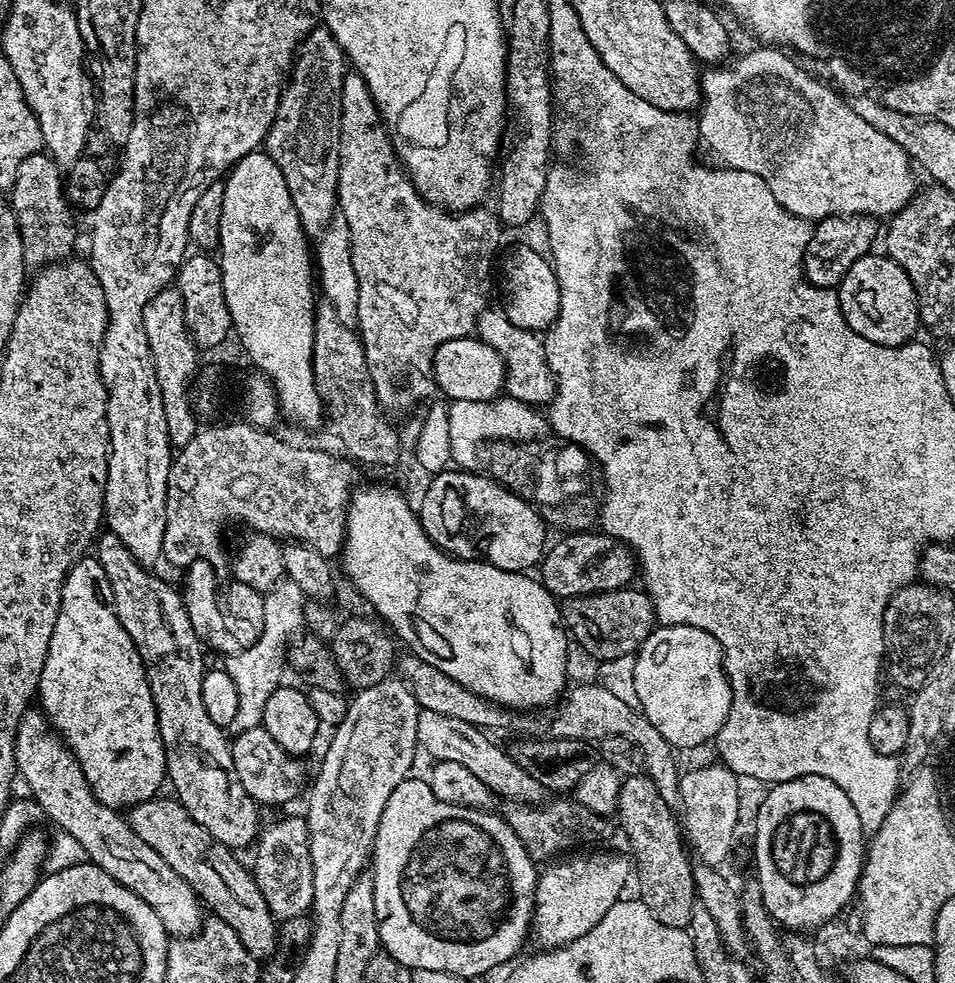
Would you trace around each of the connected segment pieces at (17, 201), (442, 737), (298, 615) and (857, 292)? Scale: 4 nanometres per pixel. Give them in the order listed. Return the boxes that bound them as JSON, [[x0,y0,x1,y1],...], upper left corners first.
[[10,151,76,266],[417,711,547,805],[222,578,306,733],[838,254,921,348]]

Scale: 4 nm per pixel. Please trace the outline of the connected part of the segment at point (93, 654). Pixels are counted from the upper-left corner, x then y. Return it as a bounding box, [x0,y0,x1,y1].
[38,558,166,796]

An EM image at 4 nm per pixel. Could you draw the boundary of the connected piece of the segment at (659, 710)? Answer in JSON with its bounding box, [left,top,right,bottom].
[632,625,733,750]

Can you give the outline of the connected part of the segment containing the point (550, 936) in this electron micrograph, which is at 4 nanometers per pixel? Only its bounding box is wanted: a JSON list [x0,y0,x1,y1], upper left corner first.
[530,852,625,950]

